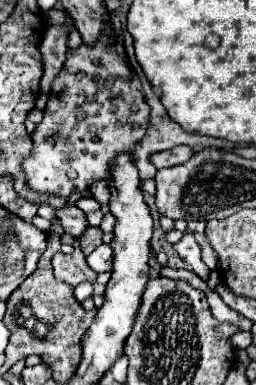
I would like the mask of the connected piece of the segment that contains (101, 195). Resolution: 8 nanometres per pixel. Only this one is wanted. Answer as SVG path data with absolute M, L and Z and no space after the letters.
M102 180L93 184L90 187L90 190L94 196L94 198L102 205L108 205L110 201L110 191L108 188L109 180Z

